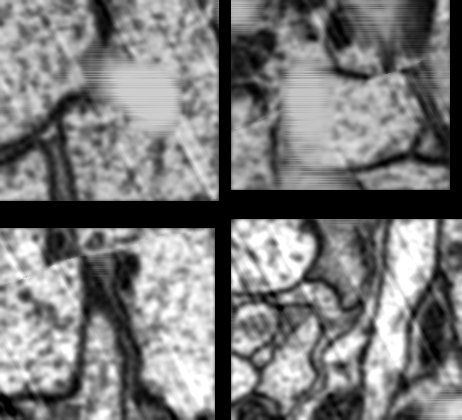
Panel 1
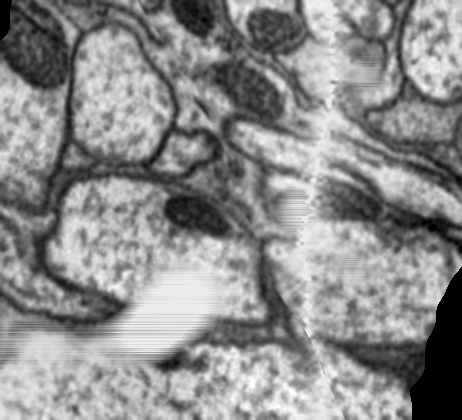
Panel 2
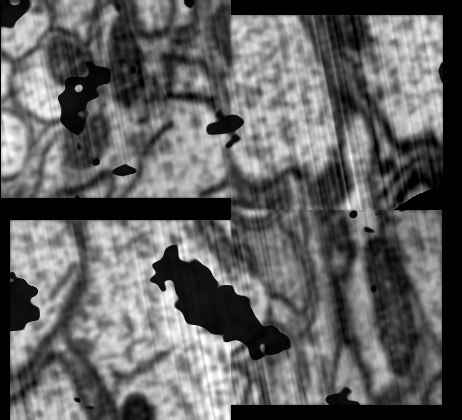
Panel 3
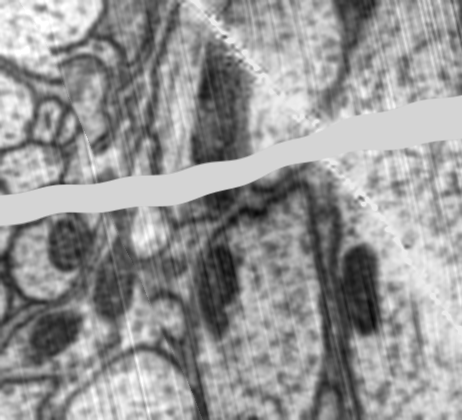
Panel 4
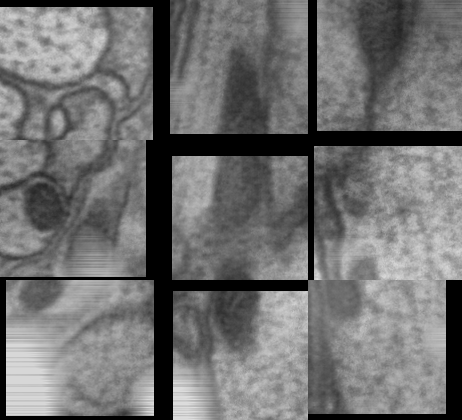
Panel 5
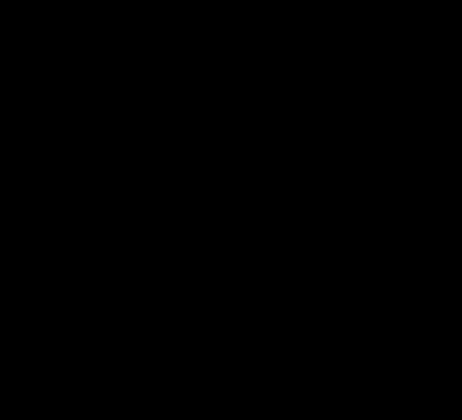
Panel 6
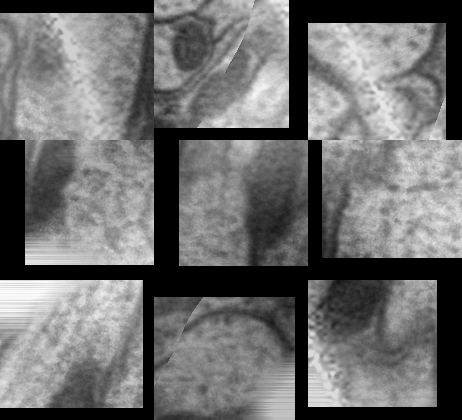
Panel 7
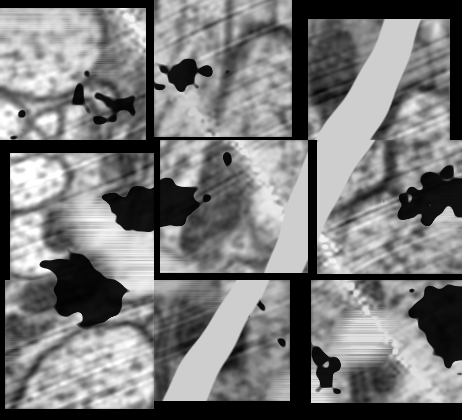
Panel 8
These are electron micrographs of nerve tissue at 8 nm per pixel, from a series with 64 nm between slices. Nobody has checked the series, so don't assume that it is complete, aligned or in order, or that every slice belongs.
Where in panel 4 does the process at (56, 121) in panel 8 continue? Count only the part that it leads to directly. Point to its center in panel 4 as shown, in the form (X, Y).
(69, 129)

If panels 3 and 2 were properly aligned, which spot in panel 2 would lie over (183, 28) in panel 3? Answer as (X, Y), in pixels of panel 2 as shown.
(216, 176)

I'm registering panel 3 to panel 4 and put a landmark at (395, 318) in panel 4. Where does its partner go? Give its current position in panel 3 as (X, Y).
(389, 35)

